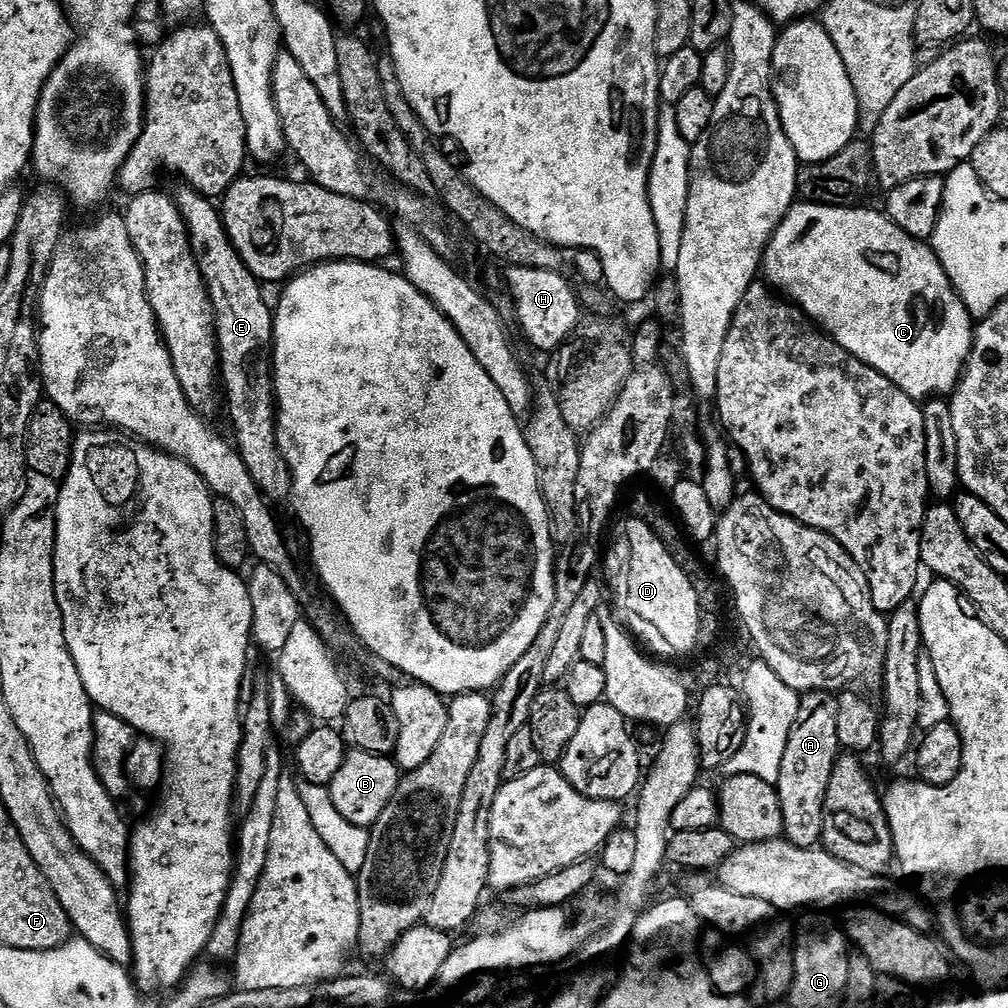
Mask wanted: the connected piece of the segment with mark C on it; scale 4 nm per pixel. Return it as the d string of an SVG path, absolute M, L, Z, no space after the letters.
M807 202L793 204L764 248L764 257L762 259L763 279L777 293L783 294L796 307L803 310L813 324L827 332L851 356L858 358L863 364L868 364L874 370L878 370L886 378L890 378L890 382L894 382L894 386L898 386L898 390L905 392L912 400L924 402L927 396L940 396L943 392L945 394L951 393L956 385L959 384L961 376L964 375L964 365L968 363L968 356L972 353L974 318L966 310L960 295L952 288L950 278L946 274L942 262L936 256L936 251L932 249L931 243L915 240L910 234L906 234L906 230L902 230L883 211L877 210L875 212L872 208L860 207L809 204Z

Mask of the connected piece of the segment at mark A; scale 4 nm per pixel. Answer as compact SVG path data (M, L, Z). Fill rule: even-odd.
M825 689L803 693L788 732L775 782L785 837L808 847L813 847L821 839L825 788L839 754L835 695Z

